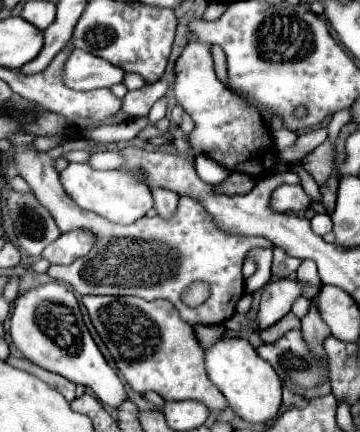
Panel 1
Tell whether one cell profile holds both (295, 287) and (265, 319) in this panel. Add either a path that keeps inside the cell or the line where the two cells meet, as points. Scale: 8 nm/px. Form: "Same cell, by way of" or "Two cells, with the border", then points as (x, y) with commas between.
Same cell, by way of (278, 303)

